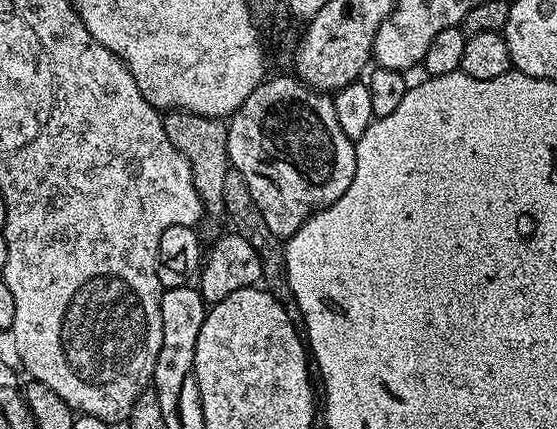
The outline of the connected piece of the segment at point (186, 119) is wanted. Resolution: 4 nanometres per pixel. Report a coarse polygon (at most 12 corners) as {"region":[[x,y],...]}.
{"region":[[186,110],[164,115],[206,211],[225,209],[227,125]]}

